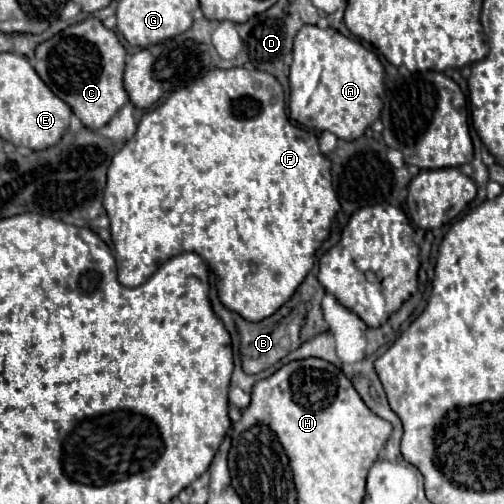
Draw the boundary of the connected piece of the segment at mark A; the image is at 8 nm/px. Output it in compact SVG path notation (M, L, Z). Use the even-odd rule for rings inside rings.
M306 24L298 30L294 38L294 60L290 66L290 118L300 126L328 130L342 140L356 140L364 134L364 130L380 118L382 110L382 94L384 94L384 68L376 52L364 48L358 40L350 40L334 28L318 28Z

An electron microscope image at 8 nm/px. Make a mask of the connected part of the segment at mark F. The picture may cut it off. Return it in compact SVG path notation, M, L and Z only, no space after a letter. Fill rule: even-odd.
M214 68L194 80L190 86L184 86L176 92L172 92L166 102L148 114L142 116L136 134L130 138L130 142L124 144L124 148L112 158L112 164L108 168L108 184L104 190L104 208L110 218L110 230L114 240L114 256L118 266L118 282L124 286L140 286L146 282L160 264L164 264L168 258L180 254L180 246L184 252L196 252L202 256L208 266L218 276L218 294L222 304L228 310L238 312L242 318L250 322L258 322L262 318L272 316L298 288L298 284L306 278L310 268L314 266L314 252L320 248L320 244L330 234L330 222L340 210L336 192L332 188L332 176L330 176L330 160L320 154L318 142L314 134L308 134L296 126L292 126L286 118L286 100L280 88L280 82L270 76L270 84L260 82L260 76L256 72L250 72L246 68Z

